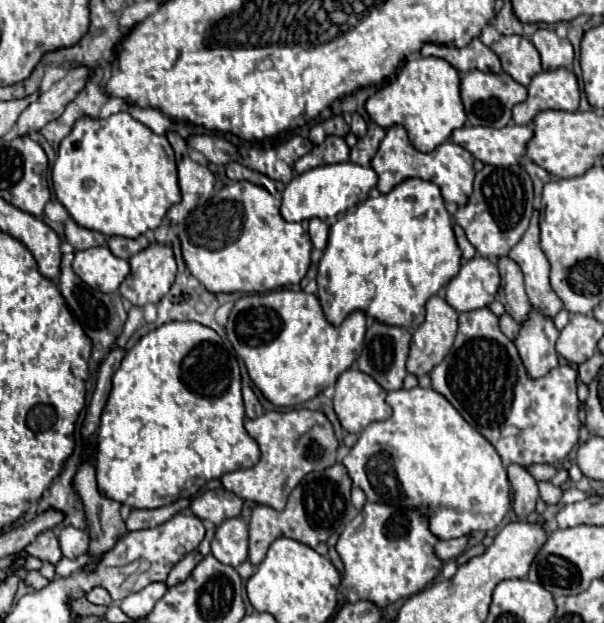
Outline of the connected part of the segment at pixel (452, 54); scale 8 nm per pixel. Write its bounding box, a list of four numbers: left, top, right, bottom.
[421,37,501,73]

